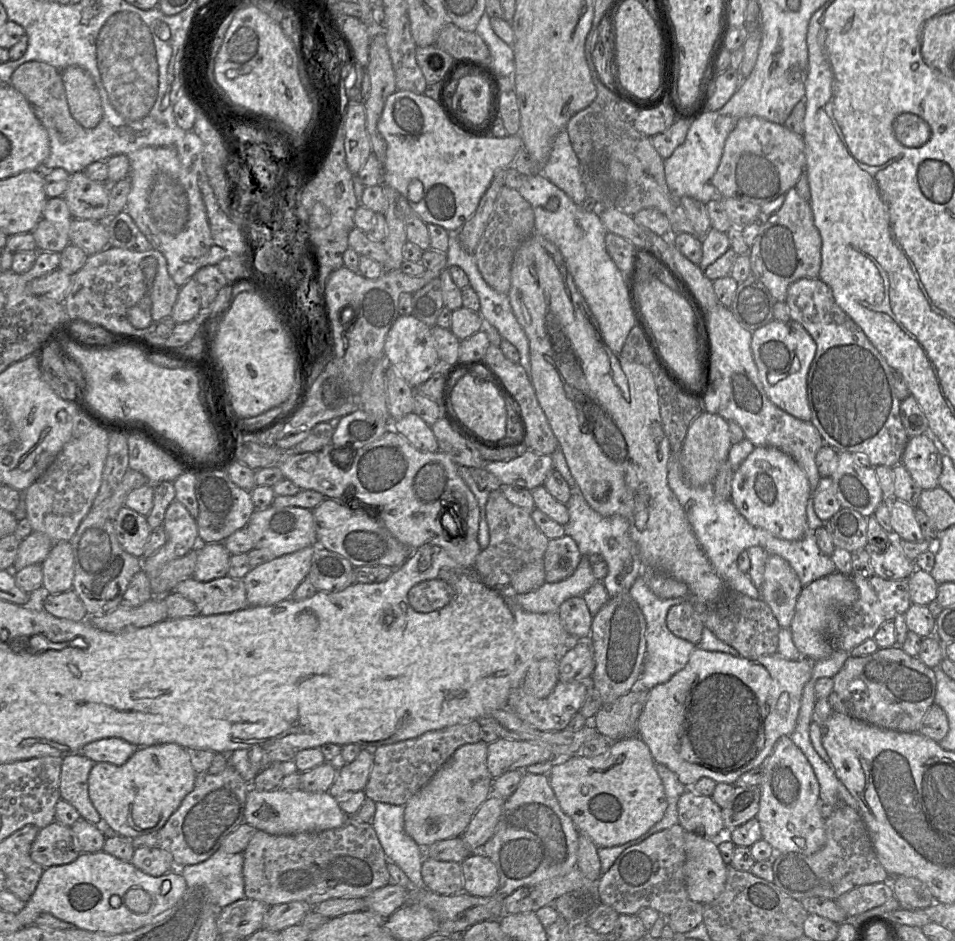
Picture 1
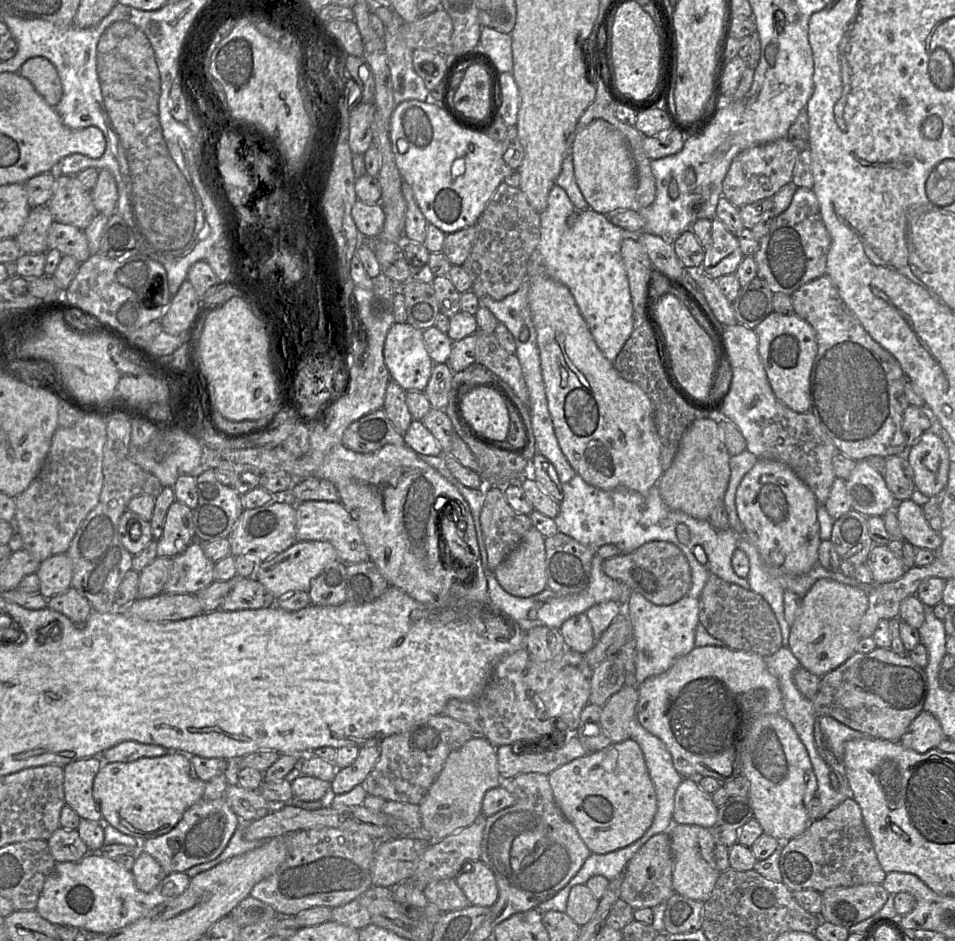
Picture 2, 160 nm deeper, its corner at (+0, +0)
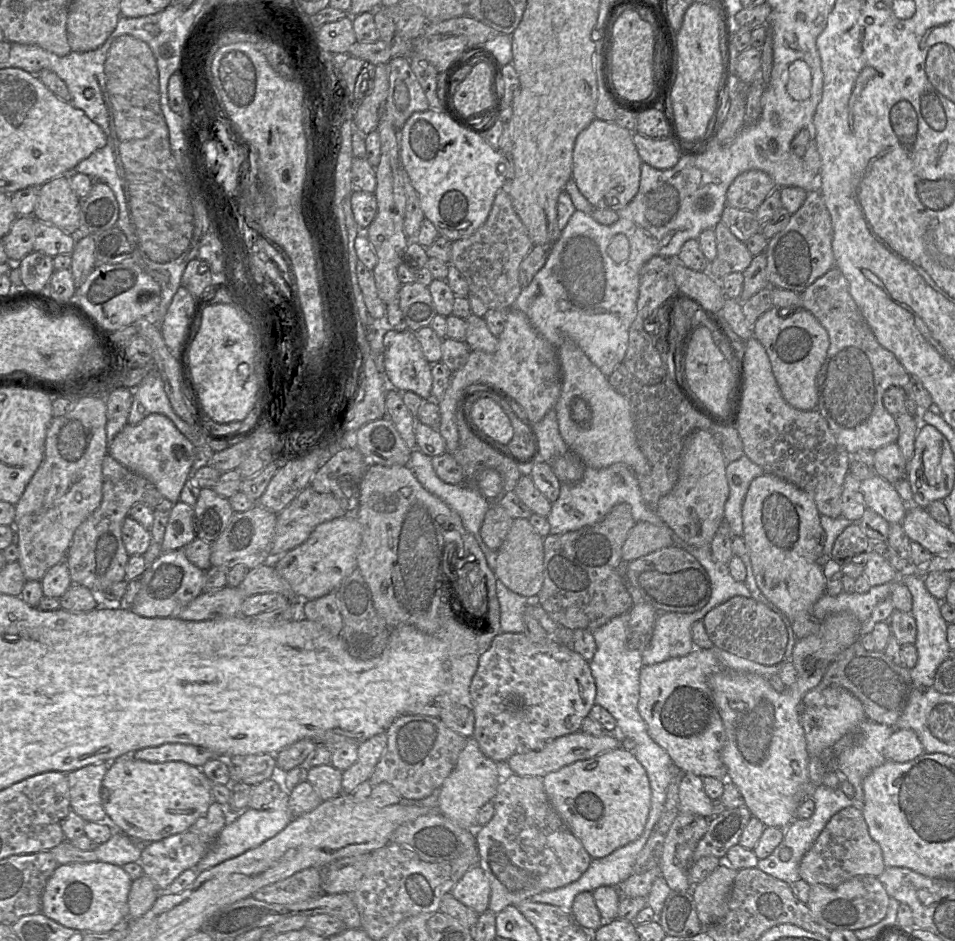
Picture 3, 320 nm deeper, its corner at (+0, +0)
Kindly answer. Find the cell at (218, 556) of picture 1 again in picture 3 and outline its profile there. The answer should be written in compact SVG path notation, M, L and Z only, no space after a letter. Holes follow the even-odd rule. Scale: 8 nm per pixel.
M184 549L162 554L148 565L139 577L140 588L131 610L143 617L176 616L180 610L199 596L205 585L205 571L190 562Z

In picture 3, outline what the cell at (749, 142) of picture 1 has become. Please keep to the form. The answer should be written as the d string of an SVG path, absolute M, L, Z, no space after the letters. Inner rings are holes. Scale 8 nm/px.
M749 170L740 174L727 191L727 205L740 210L756 211L777 188L775 181L765 172Z

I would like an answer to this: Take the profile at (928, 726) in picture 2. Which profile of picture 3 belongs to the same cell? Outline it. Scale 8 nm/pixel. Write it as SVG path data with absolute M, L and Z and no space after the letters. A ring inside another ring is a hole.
M894 729L886 742L884 757L887 761L904 763L919 757L924 752L924 747L913 730Z

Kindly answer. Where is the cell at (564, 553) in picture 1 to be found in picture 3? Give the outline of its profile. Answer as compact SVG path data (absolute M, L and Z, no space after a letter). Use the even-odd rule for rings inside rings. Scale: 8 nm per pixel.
M619 503L593 525L544 537L544 578L537 595L540 605L558 625L593 631L631 609L634 603L618 566L623 544L635 523L631 506Z

